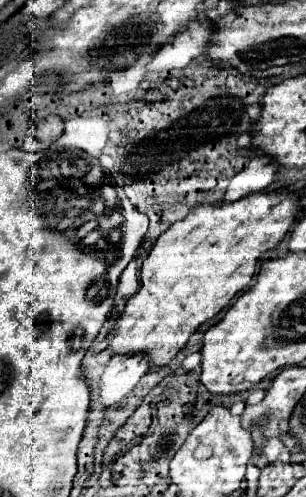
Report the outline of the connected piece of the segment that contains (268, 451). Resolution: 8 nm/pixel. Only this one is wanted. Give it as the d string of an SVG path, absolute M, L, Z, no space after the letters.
M268 438L266 446L262 448L262 456L268 458L268 460L278 460L282 448L284 448L284 444L282 444L280 438Z

